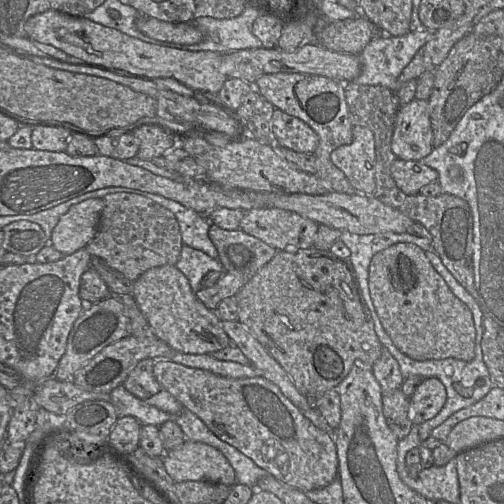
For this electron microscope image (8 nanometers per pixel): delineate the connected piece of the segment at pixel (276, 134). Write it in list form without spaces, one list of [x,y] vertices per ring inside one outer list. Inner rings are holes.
[[[278,108],[273,109],[270,120],[271,140],[276,147],[295,152],[314,153],[319,136],[305,122]]]

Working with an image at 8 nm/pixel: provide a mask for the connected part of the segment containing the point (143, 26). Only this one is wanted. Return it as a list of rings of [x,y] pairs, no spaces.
[[[140,14],[135,26],[144,35],[164,42],[197,44],[203,39],[202,33],[193,23],[166,22]]]

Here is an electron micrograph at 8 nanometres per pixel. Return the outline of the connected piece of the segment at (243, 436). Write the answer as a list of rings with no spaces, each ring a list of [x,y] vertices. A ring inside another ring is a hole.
[[[169,358],[154,360],[153,374],[165,390],[199,417],[219,439],[236,448],[278,481],[306,493],[329,485],[338,476],[337,450],[332,435],[317,428],[274,383],[263,376],[232,379],[187,367]]]

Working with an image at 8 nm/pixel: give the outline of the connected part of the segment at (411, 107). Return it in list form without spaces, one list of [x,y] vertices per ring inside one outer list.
[[[413,99],[400,106],[396,114],[391,140],[391,150],[394,155],[401,160],[422,161],[433,149],[433,132],[427,100]]]

